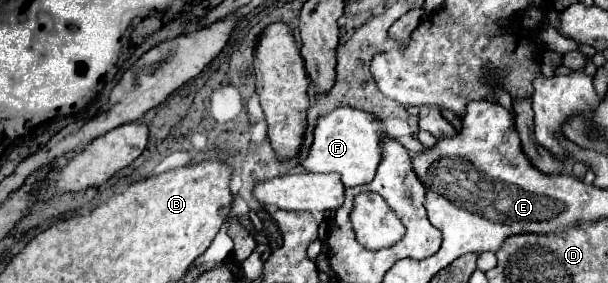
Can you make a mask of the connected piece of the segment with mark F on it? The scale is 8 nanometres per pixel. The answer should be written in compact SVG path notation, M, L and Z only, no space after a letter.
M338 107L332 113L318 117L314 127L314 141L308 149L308 155L298 165L308 173L338 173L344 187L370 183L380 163L380 137L382 131L374 115L360 109Z

